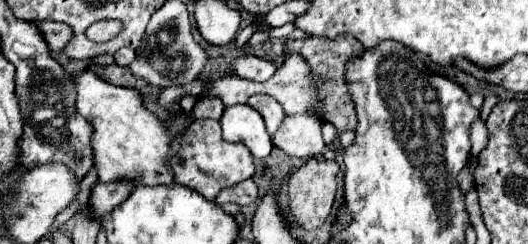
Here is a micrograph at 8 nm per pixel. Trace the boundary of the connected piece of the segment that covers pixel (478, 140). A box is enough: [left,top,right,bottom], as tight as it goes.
[472,119,488,157]

